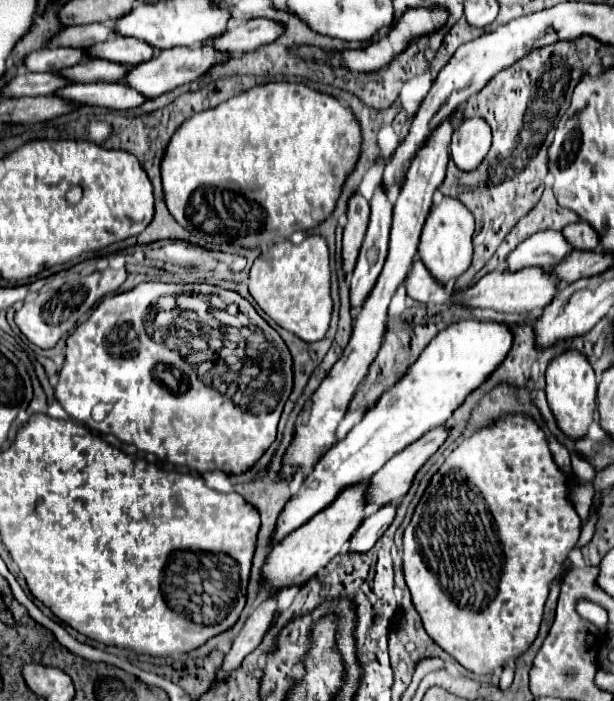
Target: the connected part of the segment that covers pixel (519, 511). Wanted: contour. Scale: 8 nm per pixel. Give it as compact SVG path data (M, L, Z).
M506 415L498 419L494 425L484 427L476 435L472 435L466 443L462 443L458 449L450 453L450 457L440 465L438 473L432 477L432 483L428 485L424 497L420 499L410 525L404 531L404 577L406 585L412 593L412 603L416 611L422 617L426 633L446 651L450 653L462 667L476 675L490 675L494 671L504 669L510 661L516 661L526 649L534 643L538 637L538 629L542 623L544 615L544 603L548 597L550 583L560 575L562 565L570 553L570 549L578 543L580 537L580 523L578 515L568 499L568 489L566 489L566 477L560 473L556 463L552 461L546 437L542 429L526 415Z

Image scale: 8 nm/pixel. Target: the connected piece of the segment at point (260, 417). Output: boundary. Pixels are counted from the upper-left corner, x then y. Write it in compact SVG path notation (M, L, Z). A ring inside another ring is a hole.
M144 282L140 283L138 287L130 289L130 291L124 291L124 293L118 293L118 295L112 295L112 297L106 297L98 303L98 307L92 311L92 315L76 327L76 331L68 337L66 341L66 363L60 371L60 379L58 379L58 385L56 385L56 399L58 403L64 407L64 411L78 423L84 423L88 425L90 429L96 429L104 435L114 435L118 437L120 441L124 443L130 443L130 445L136 445L140 451L144 453L150 453L154 455L156 459L160 461L168 461L172 465L184 465L188 469L196 469L200 473L206 473L206 471L226 471L230 475L240 475L240 473L246 473L248 469L254 467L254 463L268 451L268 447L274 443L276 439L276 431L278 431L278 421L280 421L280 415L282 415L282 409L288 401L288 395L292 393L292 357L290 357L290 351L284 343L284 339L254 311L254 307L248 309L248 321L246 321L246 331L240 331L238 337L232 337L228 341L222 341L222 357L216 355L212 349L208 349L210 353L206 353L204 359L198 359L194 365L188 363L178 351L174 349L168 349L166 345L162 343L156 343L148 331L146 331L146 313L152 305L156 305L156 301L162 297L162 295L172 295L172 287L170 285L162 285L162 282ZM98 403L110 403L112 405L112 411L106 415L104 421L96 423L92 419L92 409L94 405Z

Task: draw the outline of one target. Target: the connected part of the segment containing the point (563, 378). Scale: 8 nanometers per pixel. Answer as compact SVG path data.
M578 351L564 353L556 357L546 371L546 397L548 407L556 419L558 429L572 441L578 441L588 435L588 427L594 421L596 411L596 377L586 357L580 357Z

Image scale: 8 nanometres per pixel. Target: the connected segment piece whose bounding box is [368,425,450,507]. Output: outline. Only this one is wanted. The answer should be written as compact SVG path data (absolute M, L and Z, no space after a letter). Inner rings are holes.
M440 425L438 429L428 431L424 437L420 437L418 441L414 441L412 445L408 445L408 449L404 449L396 457L392 457L384 465L384 469L380 469L376 473L376 477L370 479L370 497L368 497L368 503L374 503L374 505L380 507L380 505L384 505L388 501L400 501L408 493L408 489L412 487L412 481L414 481L416 473L420 471L420 467L446 443L448 435L450 435L450 429L446 425Z

